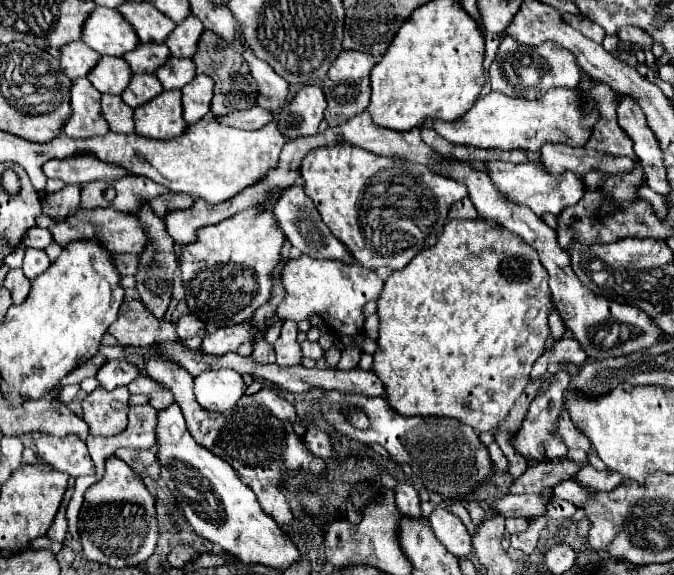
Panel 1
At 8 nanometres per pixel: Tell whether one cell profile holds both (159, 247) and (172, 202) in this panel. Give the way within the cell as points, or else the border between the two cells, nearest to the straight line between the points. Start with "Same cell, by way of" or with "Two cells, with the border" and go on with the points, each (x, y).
Two cells, with the border (150, 204), (150, 207), (153, 209), (153, 212), (158, 217), (160, 217), (162, 221), (165, 221)

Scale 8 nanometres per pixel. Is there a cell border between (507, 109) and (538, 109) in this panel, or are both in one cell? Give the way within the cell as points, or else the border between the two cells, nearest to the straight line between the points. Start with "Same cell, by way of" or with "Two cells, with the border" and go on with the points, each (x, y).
Same cell, by way of (522, 112)

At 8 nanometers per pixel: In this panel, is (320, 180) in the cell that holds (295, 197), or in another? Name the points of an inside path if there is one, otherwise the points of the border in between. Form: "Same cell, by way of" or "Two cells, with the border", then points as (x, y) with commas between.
Two cells, with the border (301, 183), (304, 186), (306, 195), (310, 197), (316, 209), (320, 212), (322, 221), (328, 226), (328, 229), (330, 229), (335, 237)

